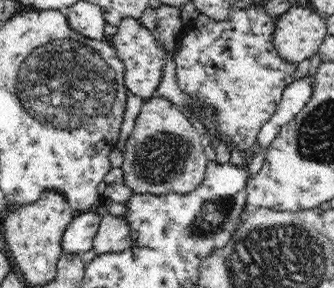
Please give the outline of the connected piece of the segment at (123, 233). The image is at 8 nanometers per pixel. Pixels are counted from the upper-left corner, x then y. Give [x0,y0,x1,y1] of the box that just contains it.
[92,214,131,255]

